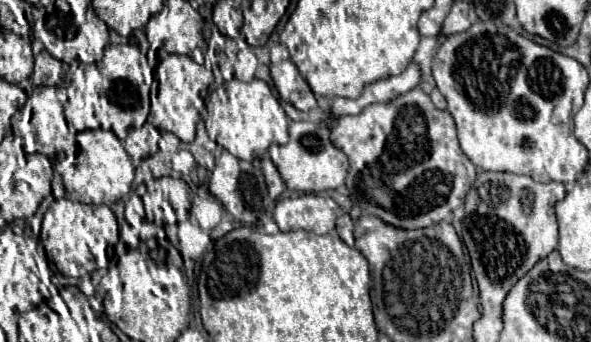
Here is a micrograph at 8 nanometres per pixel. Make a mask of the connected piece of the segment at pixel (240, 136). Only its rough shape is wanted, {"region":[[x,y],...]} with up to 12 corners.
{"region":[[234,77],[209,95],[207,132],[253,162],[289,140],[267,82]]}

